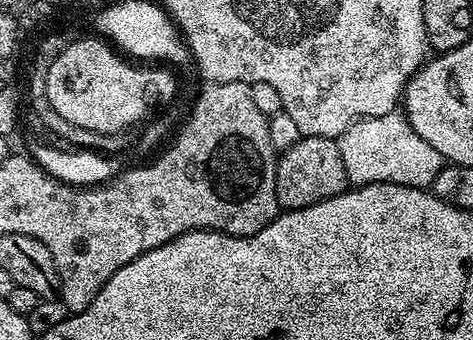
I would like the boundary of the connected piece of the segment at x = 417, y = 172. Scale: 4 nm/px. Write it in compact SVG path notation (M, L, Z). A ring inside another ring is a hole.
M396 110L357 120L338 138L338 143L346 174L356 186L401 184L407 188L427 189L446 163L438 150L412 129L407 116Z

